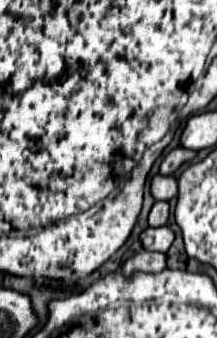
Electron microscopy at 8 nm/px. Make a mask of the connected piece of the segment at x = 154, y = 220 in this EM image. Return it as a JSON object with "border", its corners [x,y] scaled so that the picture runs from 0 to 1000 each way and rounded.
{"border":[[[714,595],[696,630],[687,630],[687,666],[696,672],[742,672],[770,666],[779,648],[779,601],[770,595]]]}

